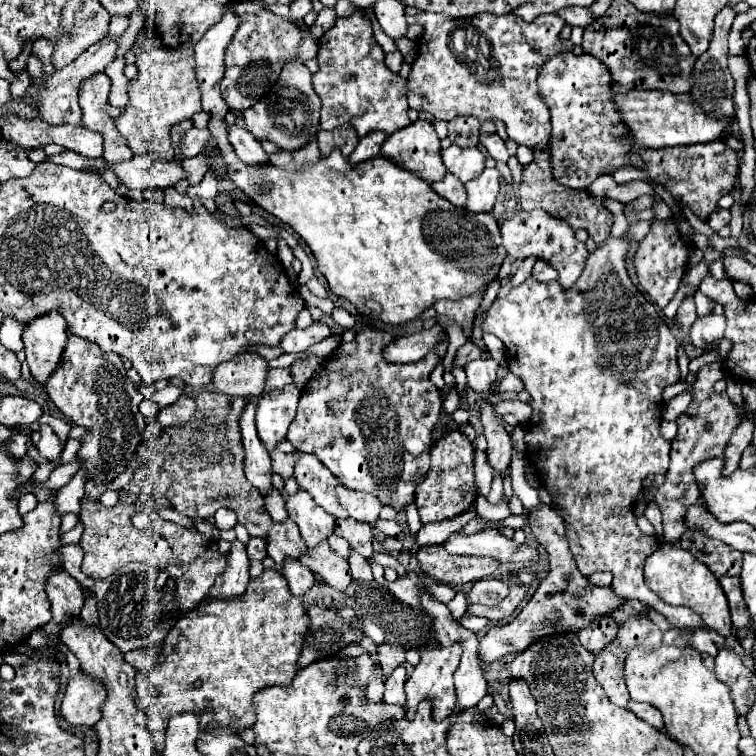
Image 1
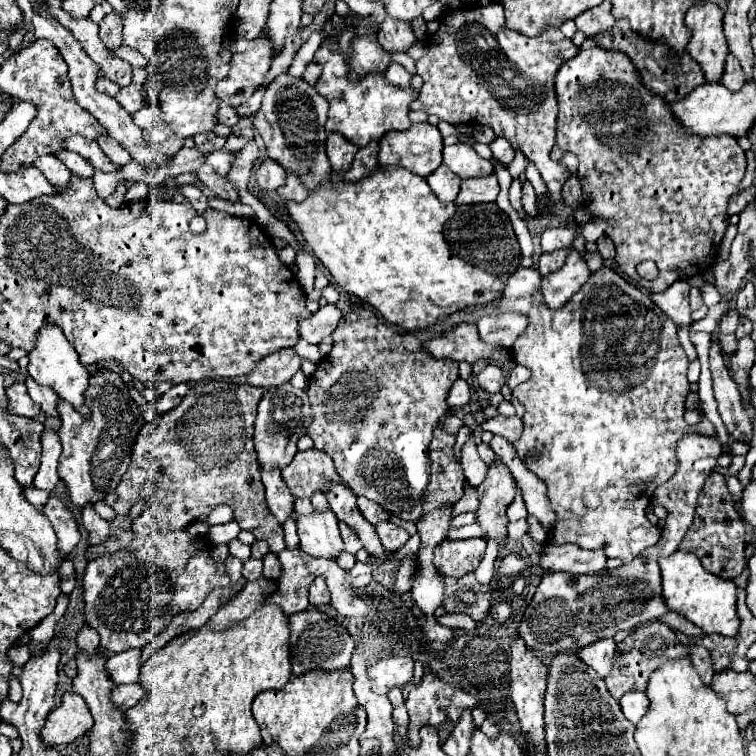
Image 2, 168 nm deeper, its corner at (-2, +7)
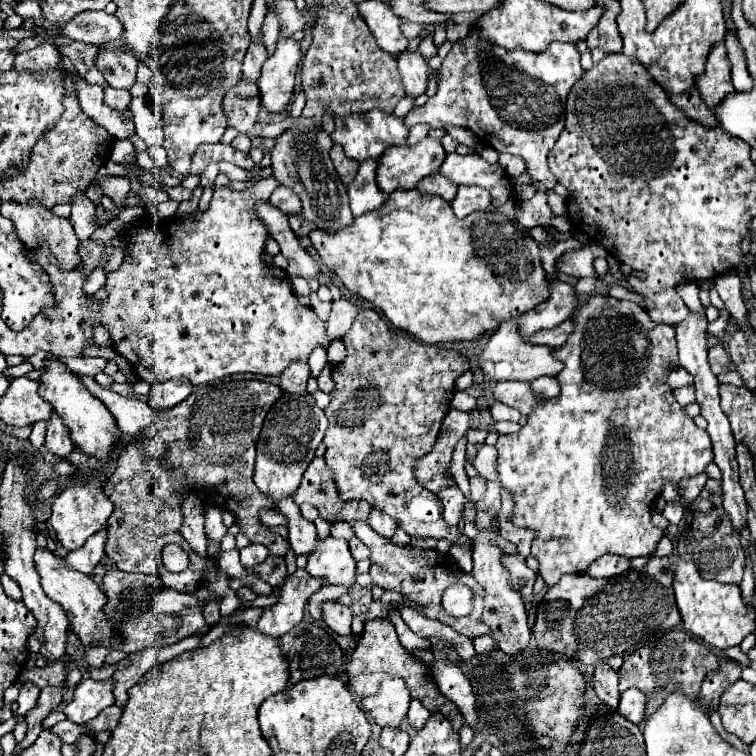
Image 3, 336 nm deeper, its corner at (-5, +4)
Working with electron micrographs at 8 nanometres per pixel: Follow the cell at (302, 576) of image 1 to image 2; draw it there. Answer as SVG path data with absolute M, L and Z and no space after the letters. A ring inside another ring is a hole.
M316 576L316 578L310 582L308 600L310 600L312 606L324 606L324 604L330 602L330 592L328 592L326 580L322 580L322 576Z

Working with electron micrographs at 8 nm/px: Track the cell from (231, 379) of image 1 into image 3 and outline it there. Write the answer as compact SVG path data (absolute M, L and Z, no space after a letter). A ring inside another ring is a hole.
M297 361L297 363L291 363L281 373L281 383L279 385L287 393L299 393L299 395L303 395L305 387L307 387L307 381L309 381L309 365Z

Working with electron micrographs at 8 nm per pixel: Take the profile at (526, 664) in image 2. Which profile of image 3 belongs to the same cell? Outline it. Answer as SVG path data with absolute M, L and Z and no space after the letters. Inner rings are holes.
M479 511L477 517L479 517L479 521L477 521L479 537L475 539L475 547L473 547L473 577L485 589L485 609L483 609L481 619L491 627L491 637L497 641L499 649L511 651L513 655L517 655L519 651L525 651L529 647L529 639L531 639L531 629L527 625L525 605L523 605L523 599L517 595L517 591L509 589L509 583L507 583L509 575L505 575L505 569L501 567L503 553L489 543L489 539L495 537L495 533L487 531L487 527L493 521L493 515Z

